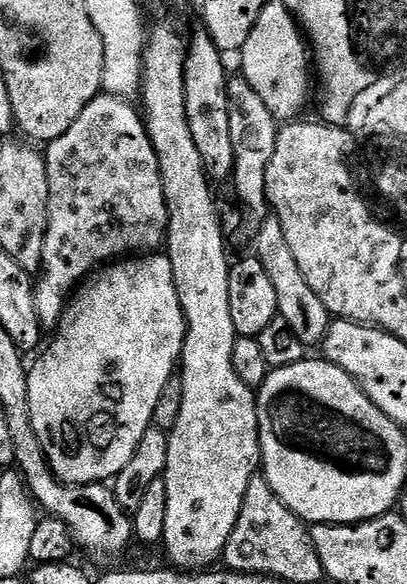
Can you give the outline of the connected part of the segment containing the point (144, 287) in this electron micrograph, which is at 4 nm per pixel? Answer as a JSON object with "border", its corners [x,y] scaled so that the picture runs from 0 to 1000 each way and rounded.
{"border":[[[381,430],[366,437],[329,437],[317,443],[300,443],[287,450],[270,450],[243,459],[238,466],[201,483],[197,500],[165,521],[162,533],[152,538],[152,548],[138,558],[140,570],[143,579],[125,591],[120,586],[111,592],[108,603],[91,613],[96,618],[86,625],[76,623],[69,632],[74,702],[88,752],[98,752],[98,765],[113,774],[113,791],[145,824],[165,830],[236,830],[268,825],[287,817],[295,807],[305,807],[305,800],[314,800],[344,752],[354,752],[354,738],[371,733],[376,721],[369,719],[376,717],[378,705],[386,704],[388,692],[398,687],[398,671],[405,670],[418,644],[425,639],[430,644],[442,625],[447,589],[457,579],[457,548],[442,526],[432,478],[423,471],[423,450],[415,438]]]}

